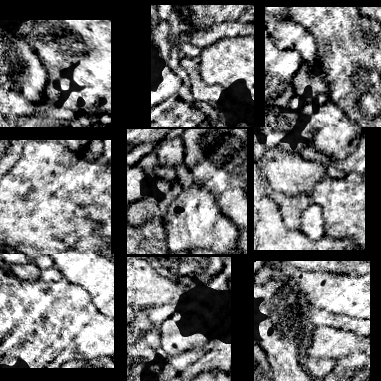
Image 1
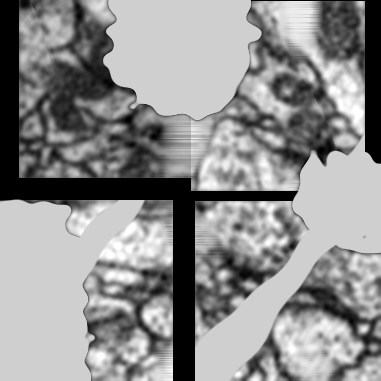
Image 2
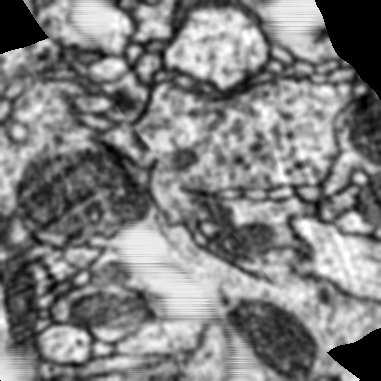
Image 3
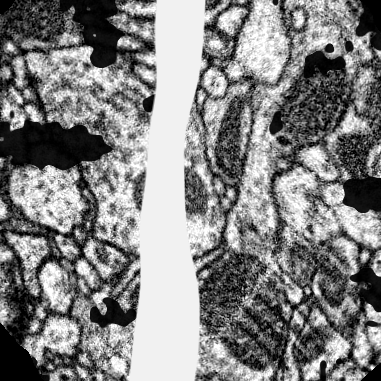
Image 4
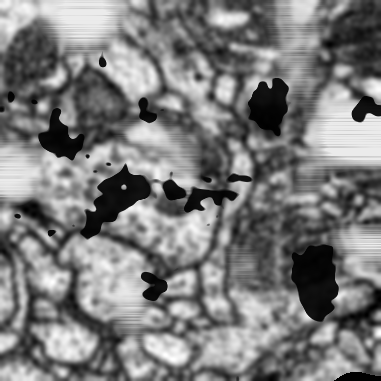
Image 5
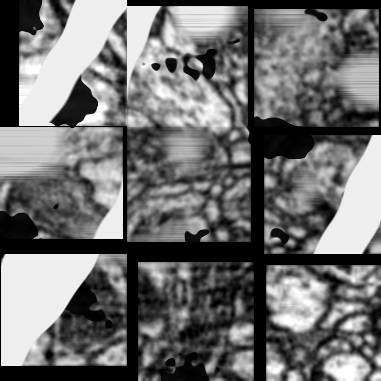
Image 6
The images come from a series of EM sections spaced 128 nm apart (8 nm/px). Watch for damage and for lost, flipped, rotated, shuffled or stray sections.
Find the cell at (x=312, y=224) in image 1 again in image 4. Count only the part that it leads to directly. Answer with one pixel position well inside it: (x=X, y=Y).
(x=295, y=295)

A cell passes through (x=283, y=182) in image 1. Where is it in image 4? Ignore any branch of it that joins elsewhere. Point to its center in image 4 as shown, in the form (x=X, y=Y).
(x=294, y=206)

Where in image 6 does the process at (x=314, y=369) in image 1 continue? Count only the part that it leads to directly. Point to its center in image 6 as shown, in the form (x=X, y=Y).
(x=244, y=154)

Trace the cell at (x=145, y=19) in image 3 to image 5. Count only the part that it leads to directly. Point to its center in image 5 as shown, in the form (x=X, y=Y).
(x=129, y=351)

